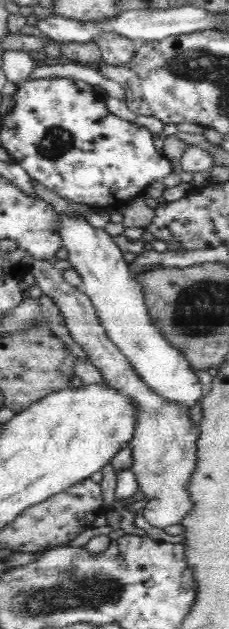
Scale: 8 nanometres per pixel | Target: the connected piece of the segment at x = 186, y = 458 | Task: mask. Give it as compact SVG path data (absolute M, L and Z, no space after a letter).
M32 260L28 266L28 270L31 270L35 276L36 286L42 290L43 294L51 296L55 304L59 306L70 336L87 352L90 362L102 373L105 382L111 384L112 388L127 393L135 400L135 404L138 404L138 426L136 426L134 438L130 440L128 446L133 456L132 466L129 470L135 474L140 494L143 494L143 498L148 500L142 509L142 516L150 525L159 529L180 524L192 512L192 499L189 498L188 494L188 480L196 468L196 446L198 436L200 436L200 427L192 423L189 408L160 398L156 391L140 379L140 376L134 371L134 367L128 362L126 355L108 338L91 298L84 294L81 288L74 287L63 279L63 271L58 271L54 267L54 260Z

